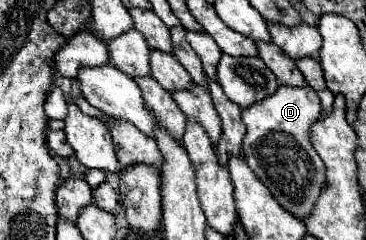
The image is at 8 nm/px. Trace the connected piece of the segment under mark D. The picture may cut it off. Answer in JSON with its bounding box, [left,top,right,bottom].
[241,85,325,219]

